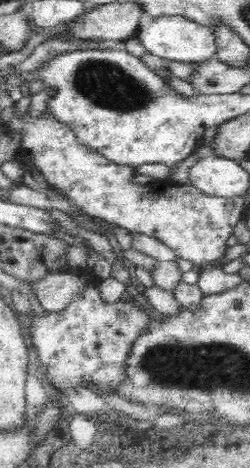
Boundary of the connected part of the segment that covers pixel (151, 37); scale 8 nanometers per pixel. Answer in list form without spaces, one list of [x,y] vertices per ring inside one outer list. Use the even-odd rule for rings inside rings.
[[[184,17],[153,18],[150,26],[139,28],[136,33],[149,53],[168,61],[184,63],[202,63],[209,60],[218,50],[212,29],[204,27],[197,22],[187,20]]]

